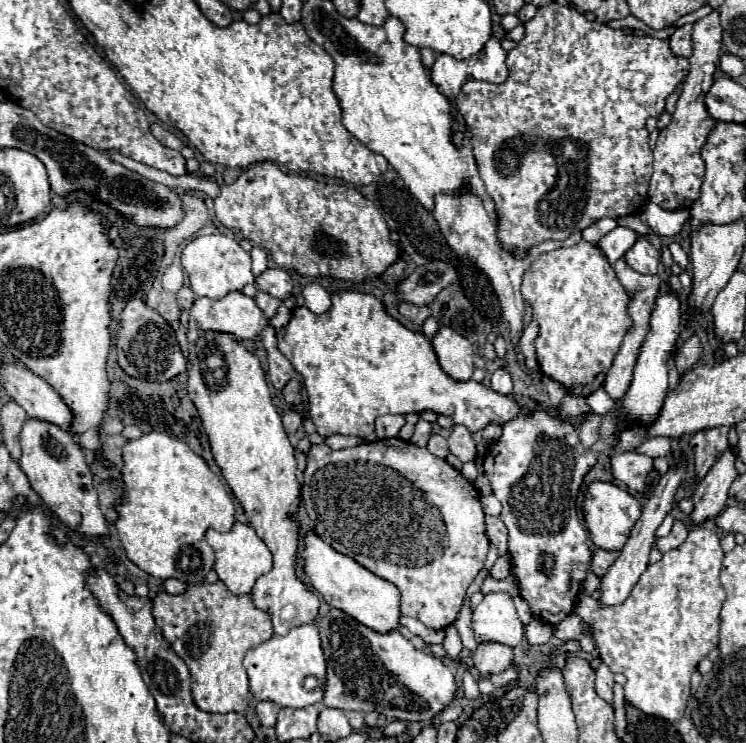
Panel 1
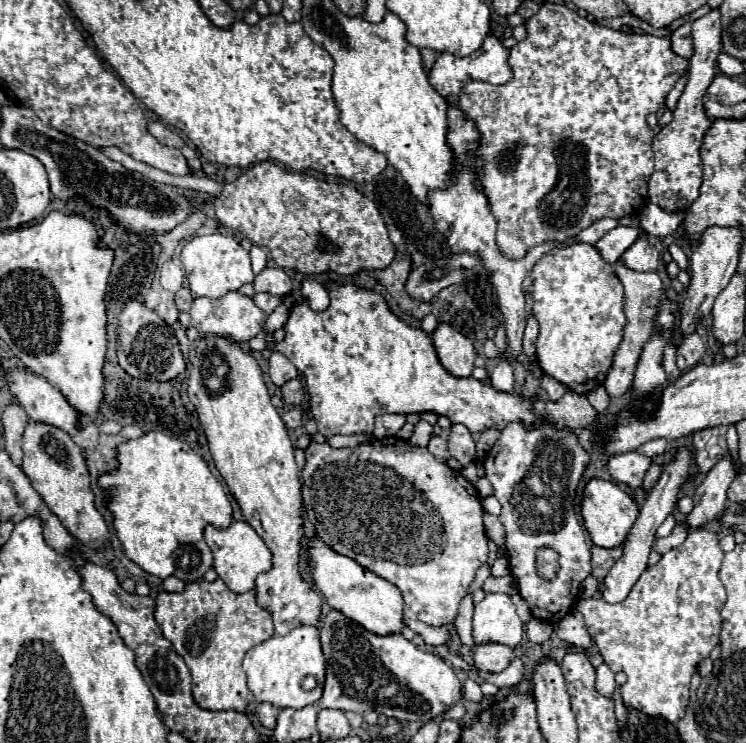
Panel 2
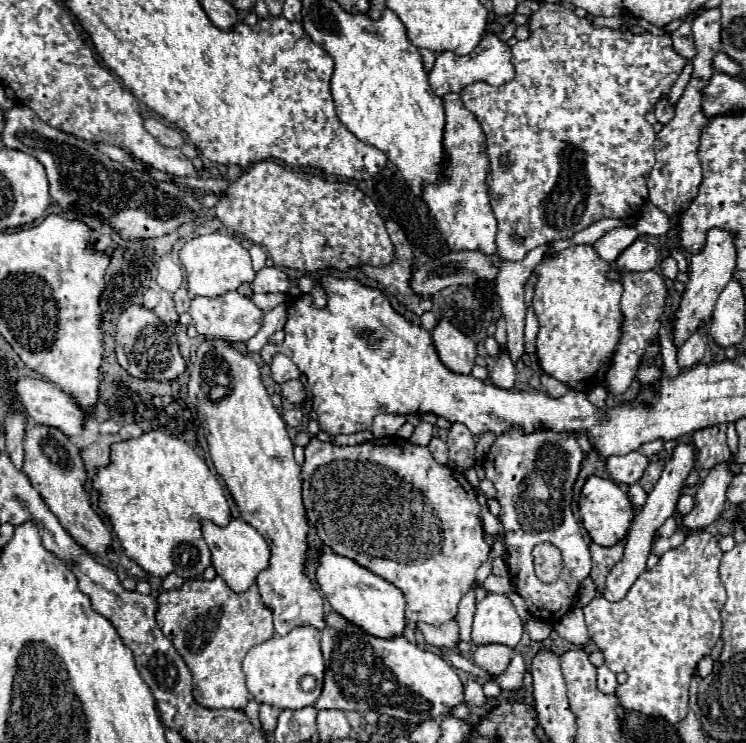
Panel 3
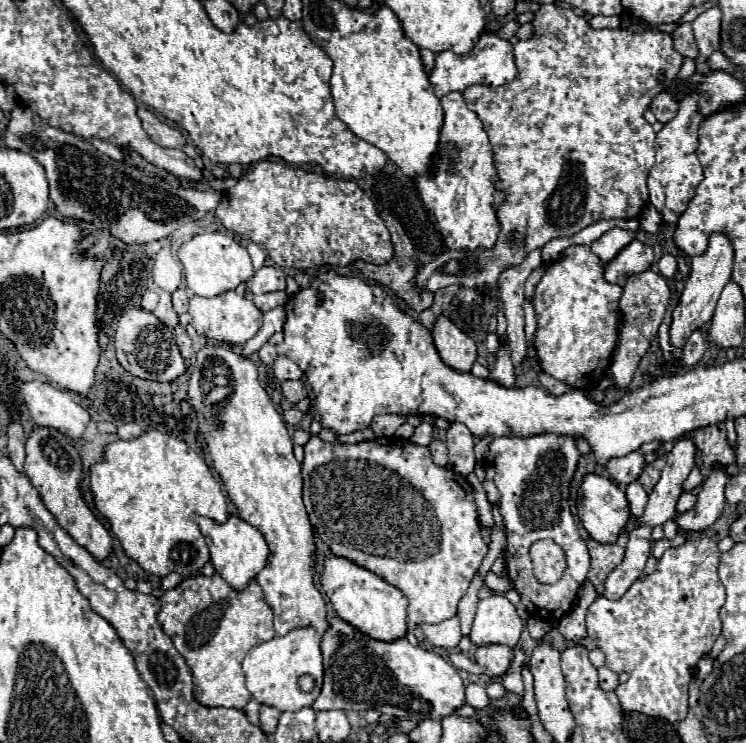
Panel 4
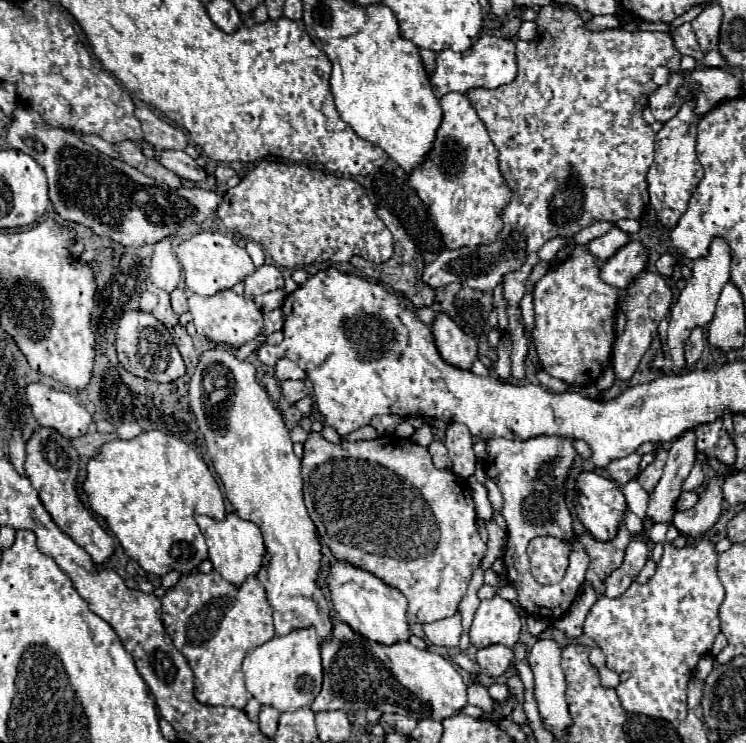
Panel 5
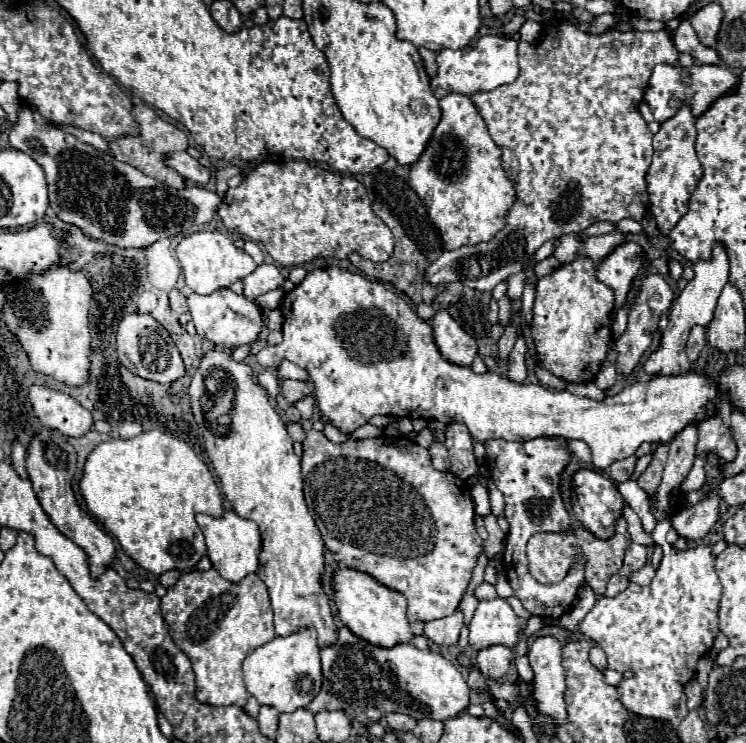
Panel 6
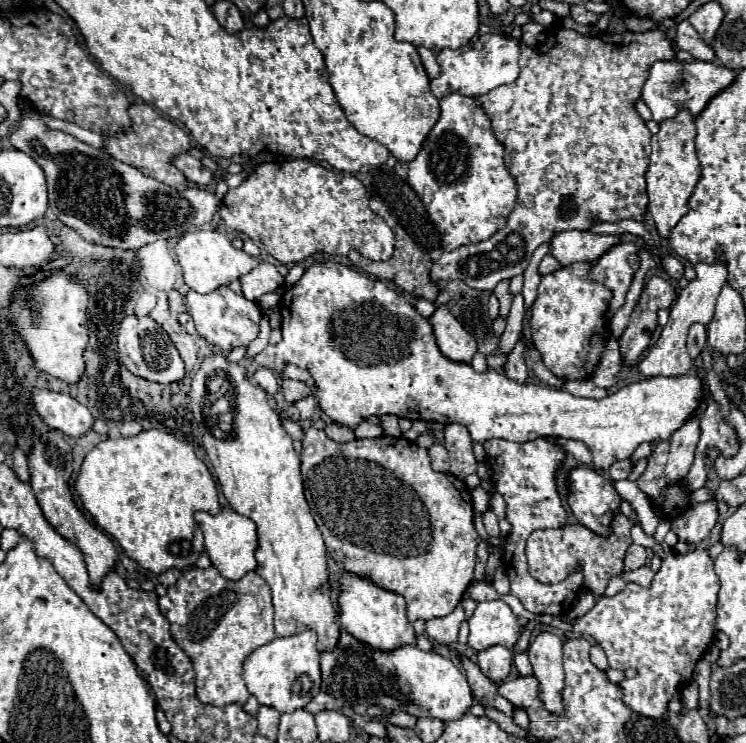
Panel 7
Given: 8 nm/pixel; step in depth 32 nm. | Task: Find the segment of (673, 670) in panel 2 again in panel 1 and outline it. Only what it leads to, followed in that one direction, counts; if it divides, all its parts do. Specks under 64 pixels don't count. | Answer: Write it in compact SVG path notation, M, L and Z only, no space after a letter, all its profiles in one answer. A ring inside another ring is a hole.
M698 526L690 530L682 546L666 552L660 562L650 564L646 568L626 602L622 602L620 606L605 606L596 599L596 612L592 612L592 598L584 594L578 596L574 610L588 624L598 652L602 652L604 664L612 672L626 674L628 682L624 684L624 698L634 708L670 722L680 720L684 716L684 708L690 696L690 676L696 670L698 662L706 658L712 648L718 646L720 608L726 598L726 592L718 578L722 558L724 552L720 548L718 534L704 526Z

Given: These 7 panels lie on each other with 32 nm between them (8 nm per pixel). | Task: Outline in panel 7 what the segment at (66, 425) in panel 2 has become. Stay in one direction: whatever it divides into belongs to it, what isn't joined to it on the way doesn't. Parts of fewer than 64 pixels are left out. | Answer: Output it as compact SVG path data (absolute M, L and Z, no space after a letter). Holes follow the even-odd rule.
M34 390L34 406L42 420L66 436L78 438L92 430L94 418L86 406L74 400L70 394L58 394L50 390Z

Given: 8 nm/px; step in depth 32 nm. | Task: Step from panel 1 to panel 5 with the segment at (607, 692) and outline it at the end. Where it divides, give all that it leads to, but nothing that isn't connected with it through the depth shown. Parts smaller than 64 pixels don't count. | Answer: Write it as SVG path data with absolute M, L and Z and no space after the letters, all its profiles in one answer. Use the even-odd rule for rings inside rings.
M600 668L600 676L602 676L602 684L608 688L616 688L620 684L620 674L612 672L610 668Z

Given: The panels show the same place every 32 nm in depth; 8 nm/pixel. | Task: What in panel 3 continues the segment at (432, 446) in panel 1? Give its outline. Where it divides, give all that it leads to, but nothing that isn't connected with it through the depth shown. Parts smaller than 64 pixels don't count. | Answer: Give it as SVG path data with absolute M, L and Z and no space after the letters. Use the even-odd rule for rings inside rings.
M432 438L430 444L428 444L428 450L432 452L432 456L434 456L434 460L436 460L438 464L446 464L446 462L448 462L448 446L446 446L444 440Z

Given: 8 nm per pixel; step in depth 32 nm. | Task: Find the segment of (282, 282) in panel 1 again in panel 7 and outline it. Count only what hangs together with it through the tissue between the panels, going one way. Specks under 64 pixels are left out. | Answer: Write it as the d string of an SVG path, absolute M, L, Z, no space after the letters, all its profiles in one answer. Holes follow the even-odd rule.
M260 262L252 272L248 272L246 276L240 276L242 294L248 300L258 300L262 294L276 290L282 282L284 278L278 272L278 268L268 262Z

